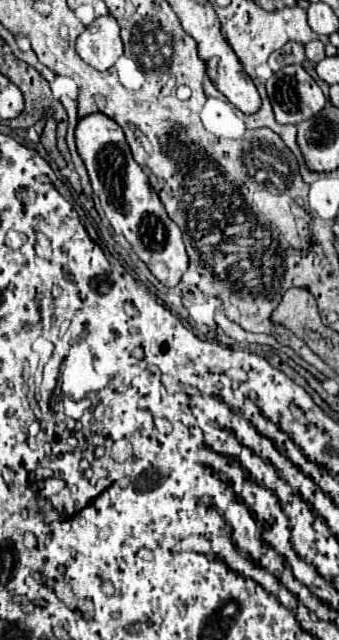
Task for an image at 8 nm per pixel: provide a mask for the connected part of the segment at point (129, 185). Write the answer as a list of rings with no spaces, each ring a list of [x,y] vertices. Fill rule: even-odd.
[[[91,113],[79,119],[75,143],[89,171],[93,191],[99,195],[101,207],[113,229],[119,229],[125,235],[139,259],[165,287],[175,287],[189,267],[183,237],[179,227],[169,219],[159,195],[149,185],[147,175],[135,163],[123,129],[105,113]]]

